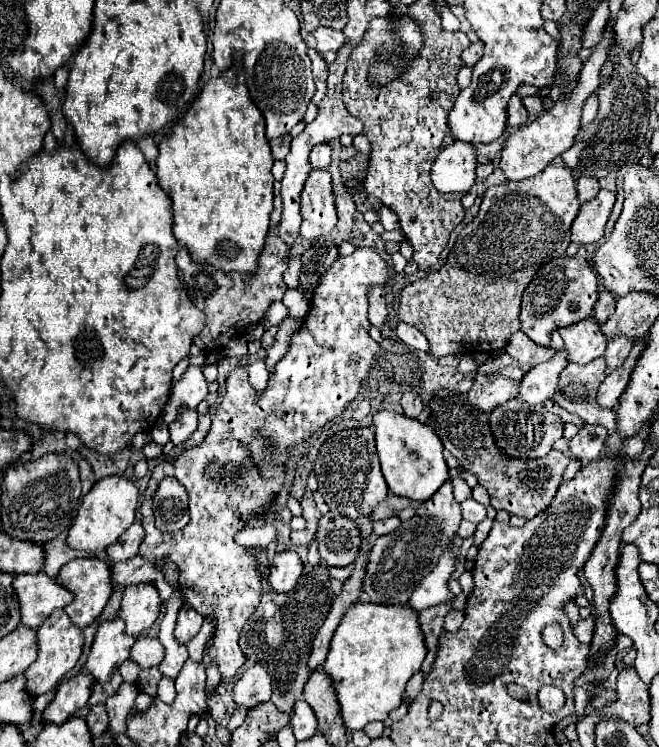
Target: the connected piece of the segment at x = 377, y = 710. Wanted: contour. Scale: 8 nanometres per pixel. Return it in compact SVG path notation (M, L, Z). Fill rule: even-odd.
M354 603L340 621L324 671L334 679L346 729L364 729L370 721L384 721L402 703L408 679L420 671L426 657L426 641L418 611L408 605Z

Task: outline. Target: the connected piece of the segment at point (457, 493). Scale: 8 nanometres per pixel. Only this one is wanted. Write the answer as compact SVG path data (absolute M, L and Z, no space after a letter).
M452 477L450 483L452 483L452 489L454 489L454 499L456 499L458 503L462 503L462 501L466 501L466 499L472 497L472 489L468 487L468 483L466 483L464 479Z

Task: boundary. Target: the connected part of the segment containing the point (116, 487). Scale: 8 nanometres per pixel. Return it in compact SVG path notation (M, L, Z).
M112 475L96 481L90 493L82 499L76 521L68 531L70 549L94 553L112 545L122 535L122 531L126 531L134 523L136 501L138 501L138 487L134 485L134 481L120 475Z

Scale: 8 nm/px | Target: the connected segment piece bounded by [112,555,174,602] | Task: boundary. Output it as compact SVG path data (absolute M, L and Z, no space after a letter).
M138 555L126 563L116 563L112 567L112 585L114 587L130 587L134 583L146 583L155 581L162 601L168 601L174 593L174 589L164 581L164 573L154 565L142 563Z

